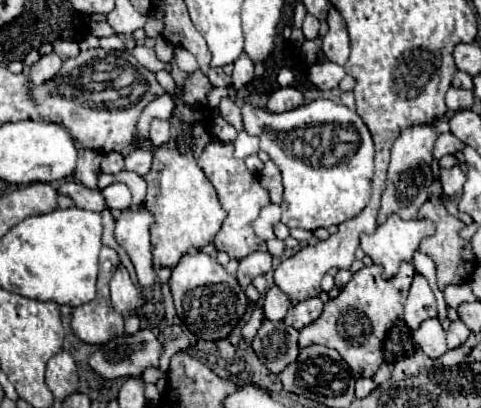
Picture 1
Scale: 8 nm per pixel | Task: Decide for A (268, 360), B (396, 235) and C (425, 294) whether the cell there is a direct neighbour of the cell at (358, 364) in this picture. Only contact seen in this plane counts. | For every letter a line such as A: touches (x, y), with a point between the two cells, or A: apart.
A: touches (297, 340)
B: touches (395, 274)
C: touches (407, 294)

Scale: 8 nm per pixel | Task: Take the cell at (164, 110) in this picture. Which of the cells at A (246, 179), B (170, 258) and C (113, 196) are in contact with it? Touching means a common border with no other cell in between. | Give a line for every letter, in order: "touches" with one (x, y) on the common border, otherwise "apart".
A: apart
B: touches (173, 109)
C: apart

